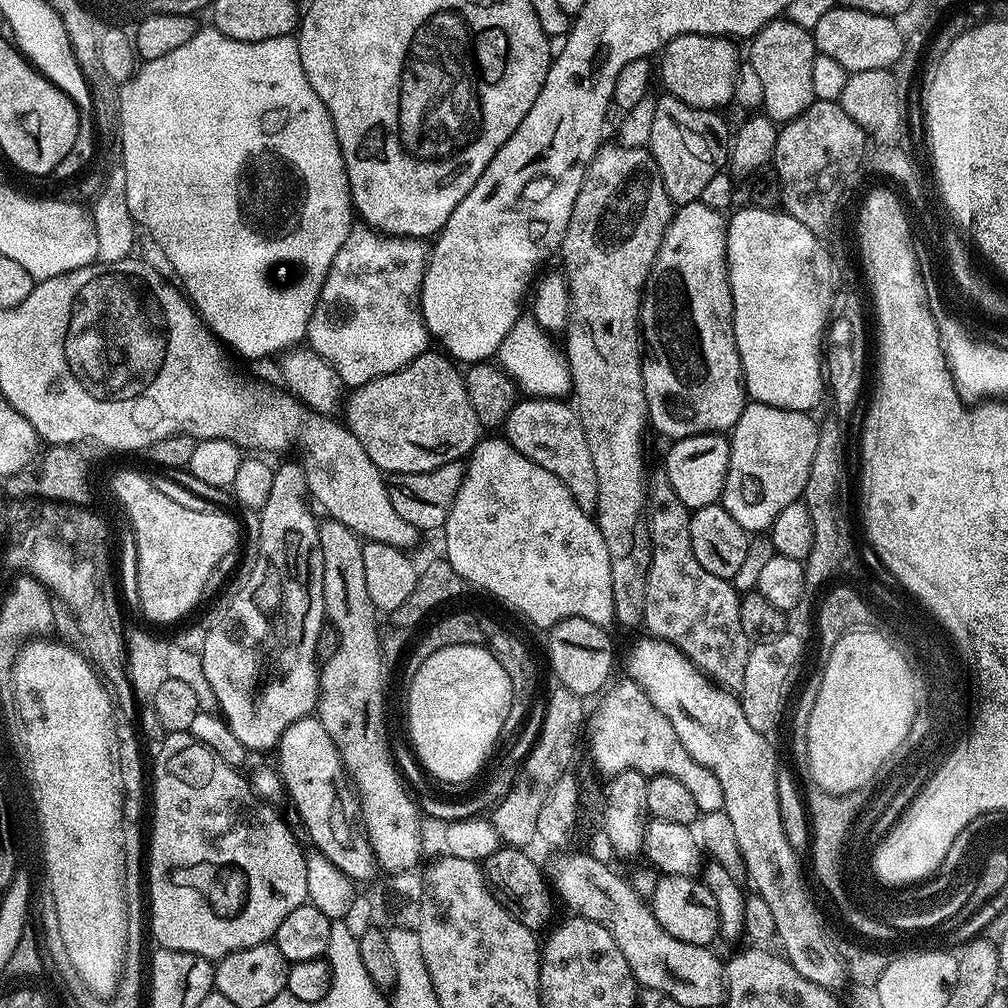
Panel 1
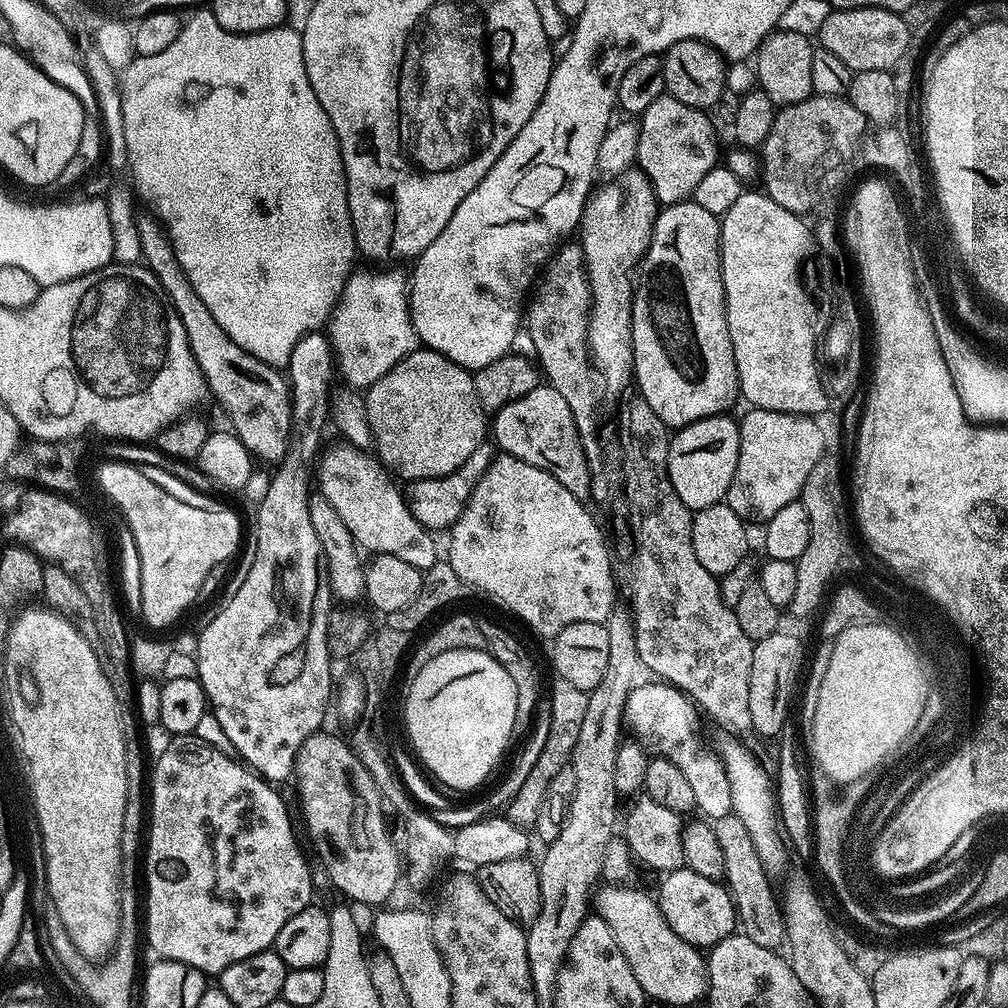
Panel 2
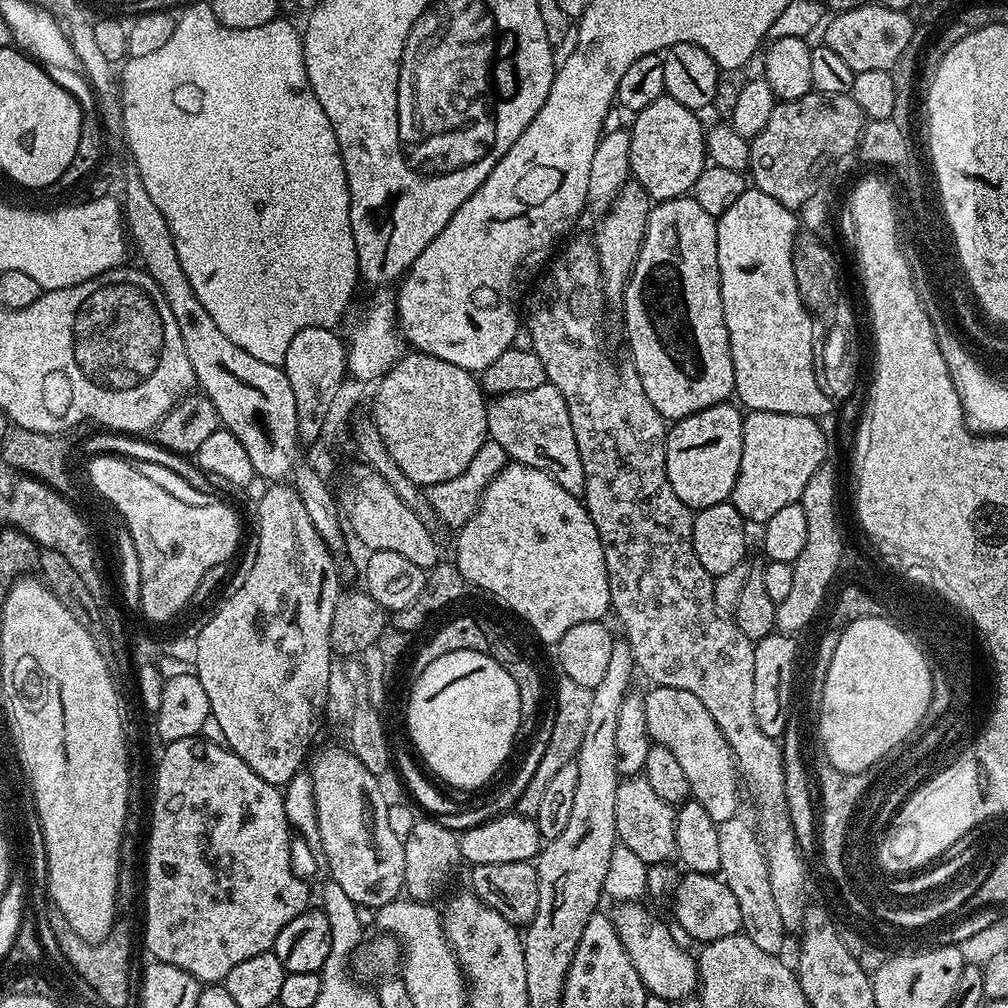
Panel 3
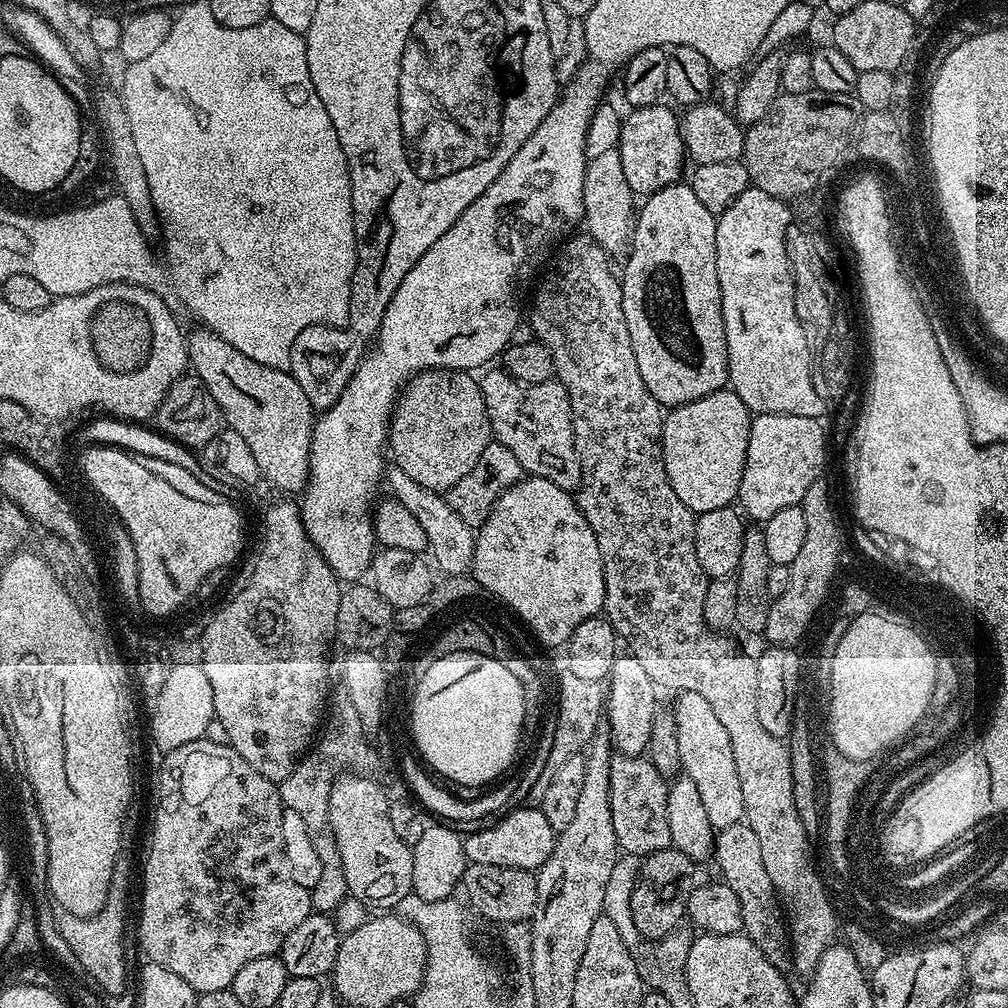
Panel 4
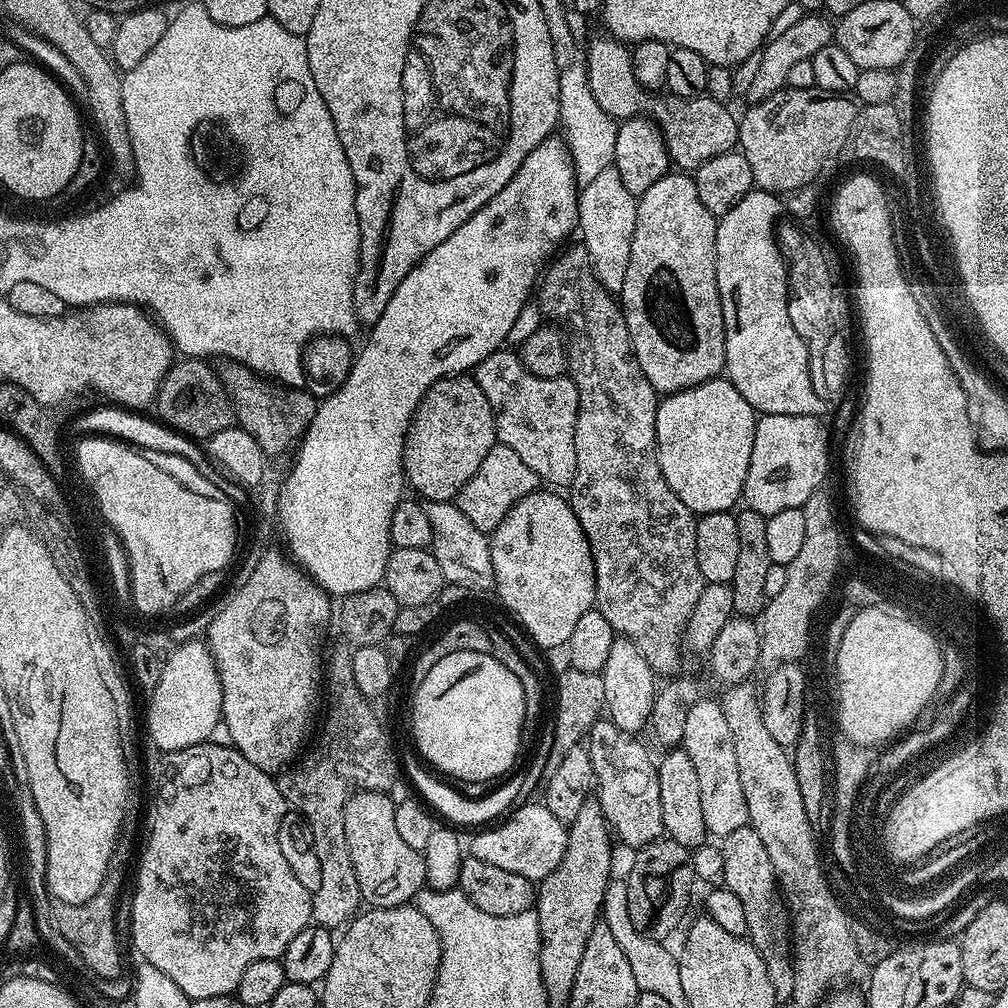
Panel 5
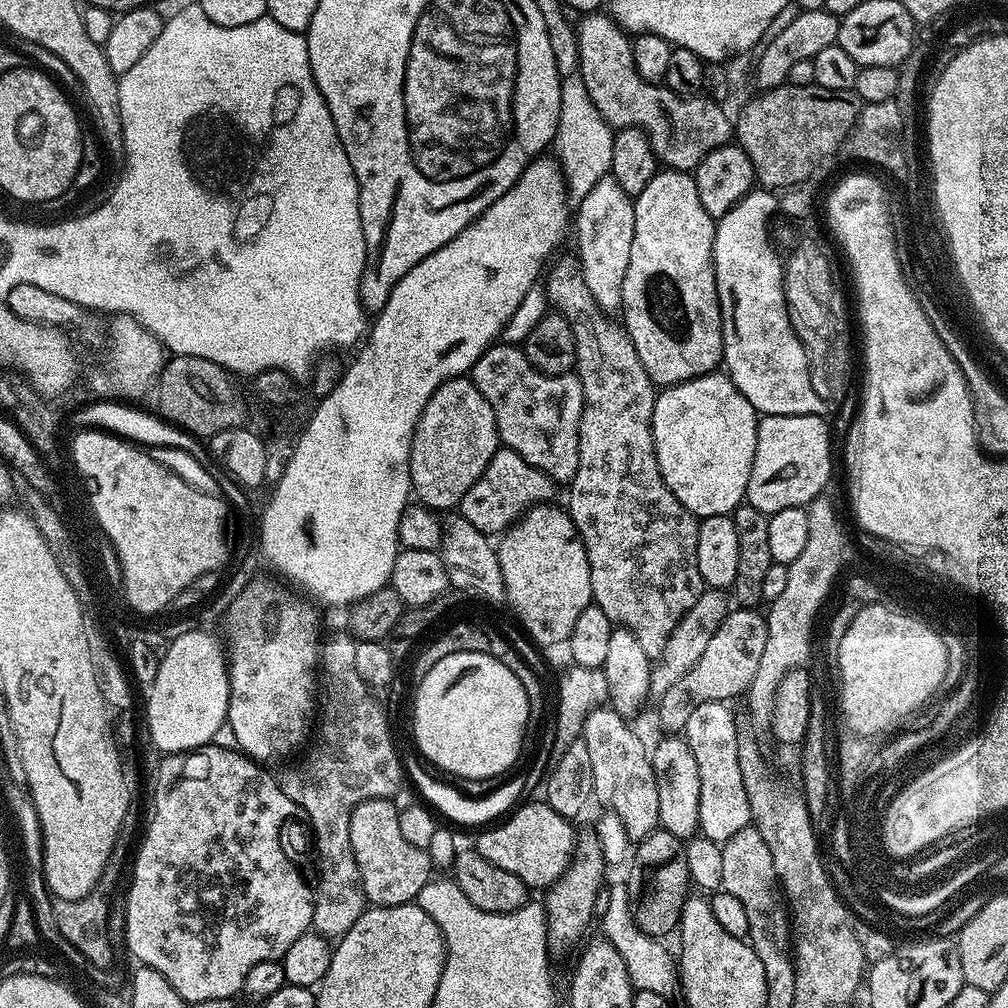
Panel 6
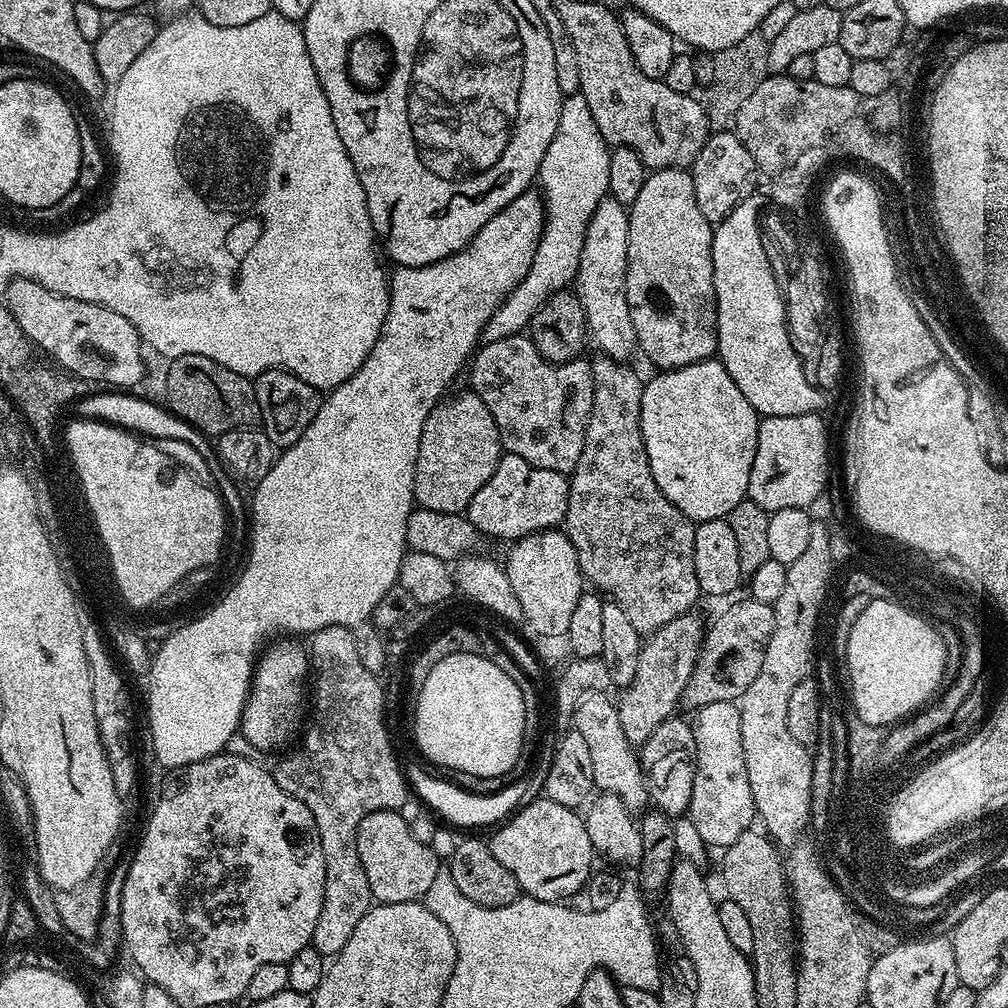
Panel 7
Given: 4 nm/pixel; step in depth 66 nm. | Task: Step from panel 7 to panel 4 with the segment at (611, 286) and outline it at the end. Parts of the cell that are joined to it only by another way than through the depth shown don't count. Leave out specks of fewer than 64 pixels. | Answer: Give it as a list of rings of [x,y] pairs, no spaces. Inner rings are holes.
[[[612,148],[588,160],[583,180],[584,227],[605,252],[615,254],[629,243],[634,227],[636,196],[627,185],[619,149]]]

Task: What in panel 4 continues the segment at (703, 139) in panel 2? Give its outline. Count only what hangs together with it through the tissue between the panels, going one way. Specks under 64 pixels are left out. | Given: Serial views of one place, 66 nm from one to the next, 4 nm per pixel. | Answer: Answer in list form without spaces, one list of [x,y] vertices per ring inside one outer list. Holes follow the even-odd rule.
[[[661,102],[658,104],[651,104],[650,106],[646,106],[645,108],[634,108],[627,113],[629,116],[625,115],[623,117],[623,124],[621,126],[621,136],[618,145],[618,149],[621,154],[623,173],[626,174],[627,185],[630,186],[630,190],[632,191],[632,193],[635,193],[635,195],[640,198],[650,197],[658,190],[662,190],[666,186],[670,186],[671,184],[677,183],[677,181],[681,179],[680,171],[683,170],[684,164],[686,165],[684,139],[682,138],[682,134],[680,133],[681,117],[679,115],[675,116],[675,114],[672,113],[666,105],[667,103]]]

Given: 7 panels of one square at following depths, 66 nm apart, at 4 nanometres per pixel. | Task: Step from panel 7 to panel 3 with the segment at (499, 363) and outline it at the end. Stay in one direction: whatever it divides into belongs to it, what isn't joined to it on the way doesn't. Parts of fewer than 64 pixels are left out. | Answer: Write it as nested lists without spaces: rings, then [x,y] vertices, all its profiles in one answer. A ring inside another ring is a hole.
[[[552,384],[538,386],[538,390],[495,397],[488,404],[488,434],[491,440],[502,446],[502,450],[506,450],[509,461],[542,470],[571,496],[583,497],[586,470],[582,466],[582,454],[578,454],[570,410],[566,410],[566,398],[562,398]]]

